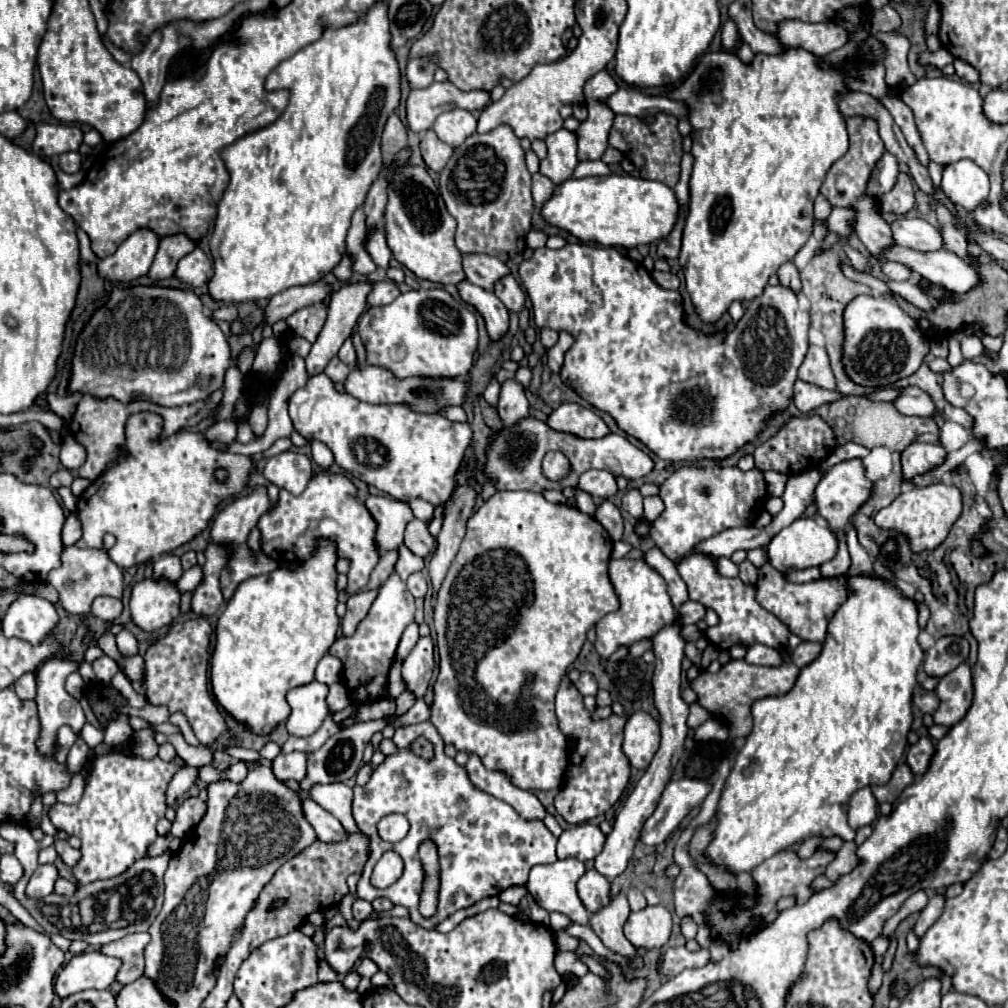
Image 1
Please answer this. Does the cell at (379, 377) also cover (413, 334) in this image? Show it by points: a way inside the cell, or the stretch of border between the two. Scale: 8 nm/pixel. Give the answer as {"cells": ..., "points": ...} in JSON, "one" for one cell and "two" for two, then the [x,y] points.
{"cells":"two","points":[[367,364],[384,367],[384,369],[391,371],[391,374],[394,374],[396,379],[401,380],[407,378],[452,380],[468,375]]}

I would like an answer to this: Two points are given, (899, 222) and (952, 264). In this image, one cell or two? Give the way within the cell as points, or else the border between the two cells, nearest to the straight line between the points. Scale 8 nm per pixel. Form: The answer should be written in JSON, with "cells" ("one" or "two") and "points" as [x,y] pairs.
{"cells":"two","points":[[892,243],[902,247],[909,247],[910,249],[915,249],[916,251],[937,251],[938,249],[943,248]]}

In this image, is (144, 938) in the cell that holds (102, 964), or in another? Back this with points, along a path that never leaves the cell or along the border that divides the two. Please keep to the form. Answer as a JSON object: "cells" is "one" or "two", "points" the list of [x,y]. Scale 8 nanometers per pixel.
{"cells":"two","points":[[98,949],[104,955],[119,959],[120,966],[115,980]]}

